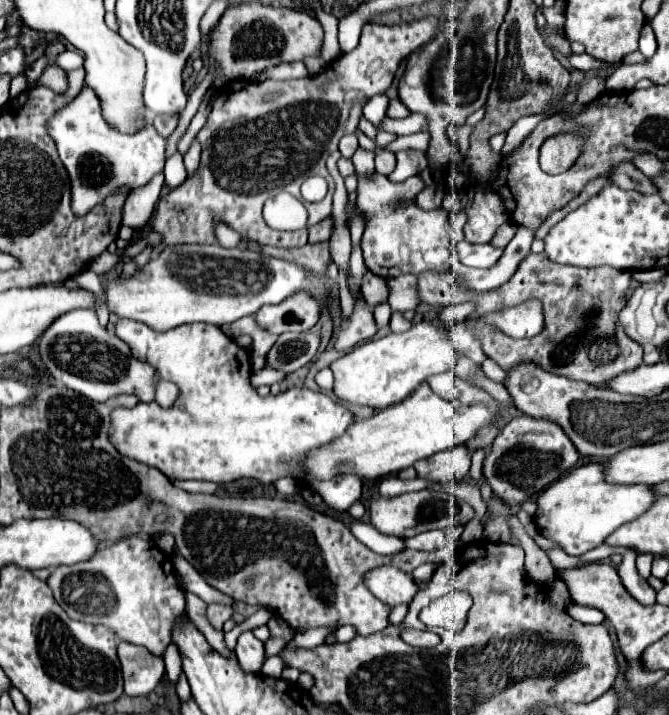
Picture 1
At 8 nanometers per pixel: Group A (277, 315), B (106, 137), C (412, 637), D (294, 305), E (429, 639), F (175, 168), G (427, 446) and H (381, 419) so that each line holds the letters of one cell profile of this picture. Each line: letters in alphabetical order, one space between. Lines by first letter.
A D
B
C E
F
G H

